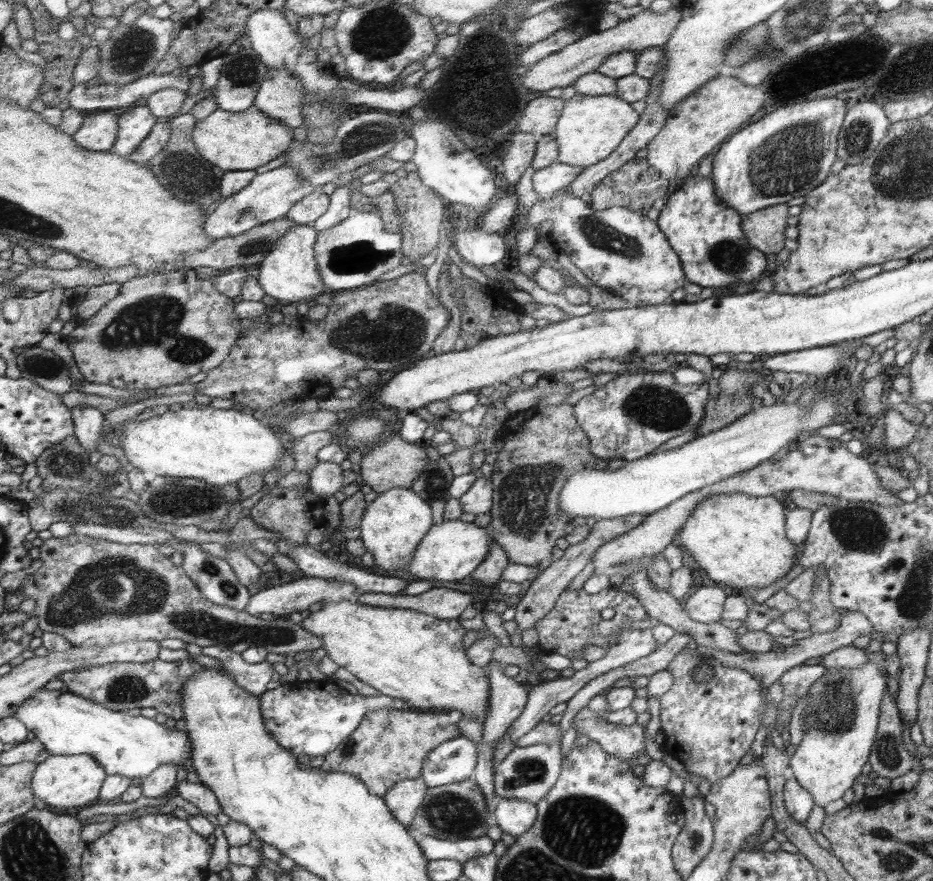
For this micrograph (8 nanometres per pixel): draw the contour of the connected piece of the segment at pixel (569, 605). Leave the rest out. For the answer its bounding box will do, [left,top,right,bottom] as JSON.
[536,587,646,659]

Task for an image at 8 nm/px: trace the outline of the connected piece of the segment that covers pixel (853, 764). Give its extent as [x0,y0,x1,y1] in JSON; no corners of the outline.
[789,659,886,808]

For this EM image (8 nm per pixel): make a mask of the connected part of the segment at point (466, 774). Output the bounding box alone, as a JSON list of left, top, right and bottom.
[420,737,476,787]

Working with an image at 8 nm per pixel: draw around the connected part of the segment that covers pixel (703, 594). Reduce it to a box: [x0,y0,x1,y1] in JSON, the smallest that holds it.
[685,585,732,624]

